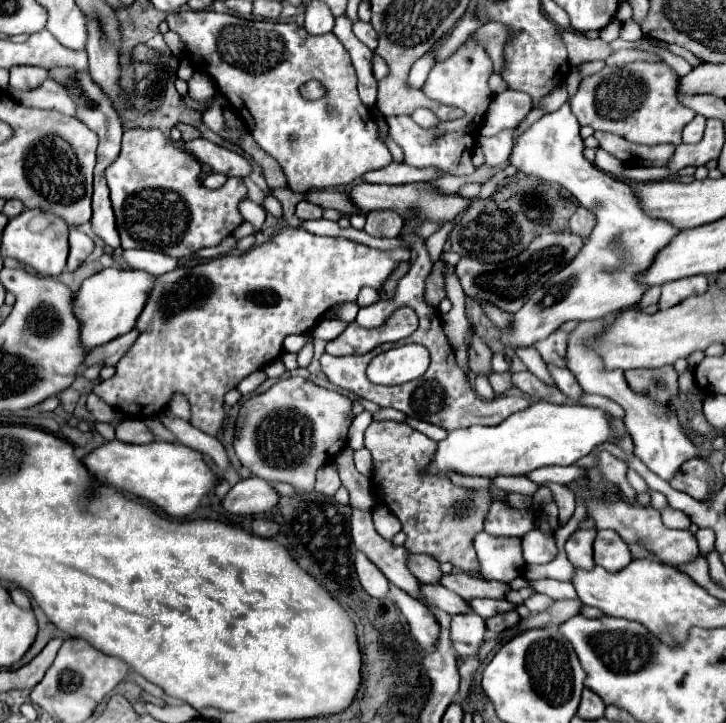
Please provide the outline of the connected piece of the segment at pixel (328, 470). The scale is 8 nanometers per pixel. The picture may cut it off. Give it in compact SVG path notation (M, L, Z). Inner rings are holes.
M324 464L316 474L314 490L322 492L322 494L328 494L328 496L334 496L338 488L340 488L338 486L338 472L334 470L332 464Z

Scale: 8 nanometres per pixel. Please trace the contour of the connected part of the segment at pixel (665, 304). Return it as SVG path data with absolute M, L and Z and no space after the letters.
M696 276L696 278L682 278L676 282L668 282L662 286L662 296L660 296L660 308L670 308L690 296L704 294L708 290L708 278L706 276Z

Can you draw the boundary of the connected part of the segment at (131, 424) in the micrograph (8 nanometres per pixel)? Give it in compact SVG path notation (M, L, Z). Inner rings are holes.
M124 420L122 426L116 430L116 438L130 444L148 444L156 440L156 436L148 430L144 420Z

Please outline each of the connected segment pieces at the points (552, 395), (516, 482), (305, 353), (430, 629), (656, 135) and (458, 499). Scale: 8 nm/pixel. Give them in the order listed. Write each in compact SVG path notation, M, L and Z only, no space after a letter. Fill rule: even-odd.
M528 370L524 372L516 372L512 376L514 380L514 386L520 388L522 392L526 394L532 394L532 396L538 396L540 400L546 400L546 402L556 402L556 404L570 404L568 398L560 392L560 390L550 390L544 382L540 382L534 374L530 374Z
M498 476L492 482L494 482L494 488L504 490L506 494L518 492L518 494L532 496L538 490L538 486L530 482L526 476Z
M309 332L305 334L305 336L307 338L307 343L304 348L298 352L298 366L302 366L302 368L306 368L313 358L313 332Z
M390 584L390 598L396 602L400 612L404 614L404 618L410 626L410 632L420 642L420 646L432 648L438 638L438 632L440 632L440 626L438 626L434 614L424 604L420 604L416 598L412 598L410 594L406 594L404 590L400 590L394 584Z
M630 62L624 66L604 66L594 76L582 80L570 108L582 126L624 136L636 144L674 144L682 142L682 128L696 116L694 110L676 100L678 74L666 62Z
M372 420L372 424L366 428L364 446L374 458L374 490L378 490L380 502L384 502L402 522L402 530L406 532L404 546L412 554L430 554L438 562L450 562L458 570L476 570L478 562L472 540L484 528L492 494L470 492L458 488L448 478L420 474L436 452L436 442L418 430L412 430L404 422Z

